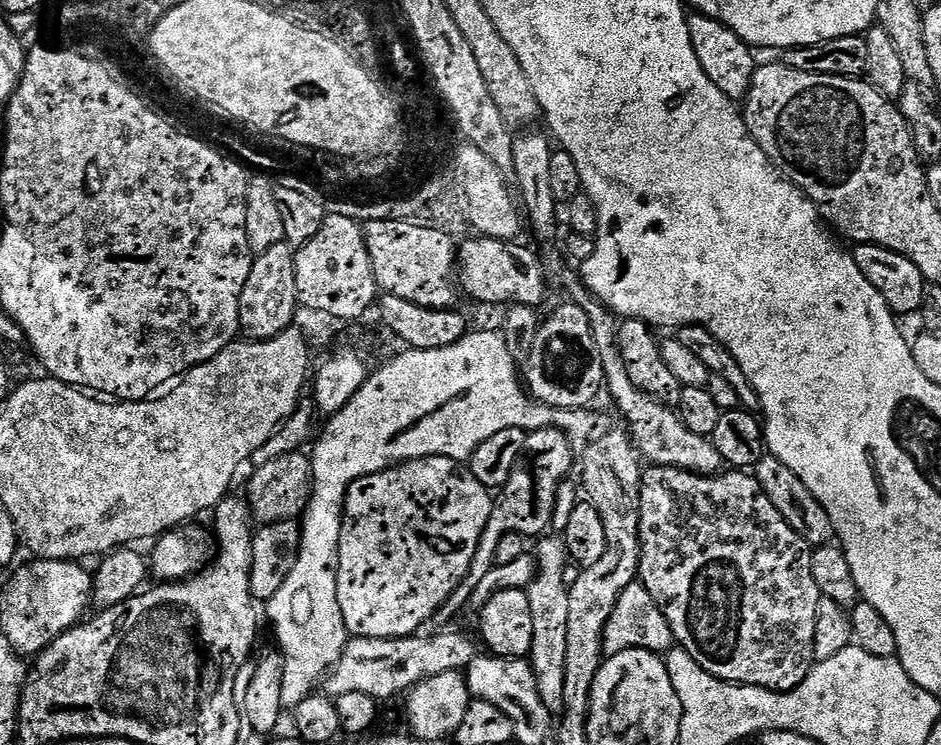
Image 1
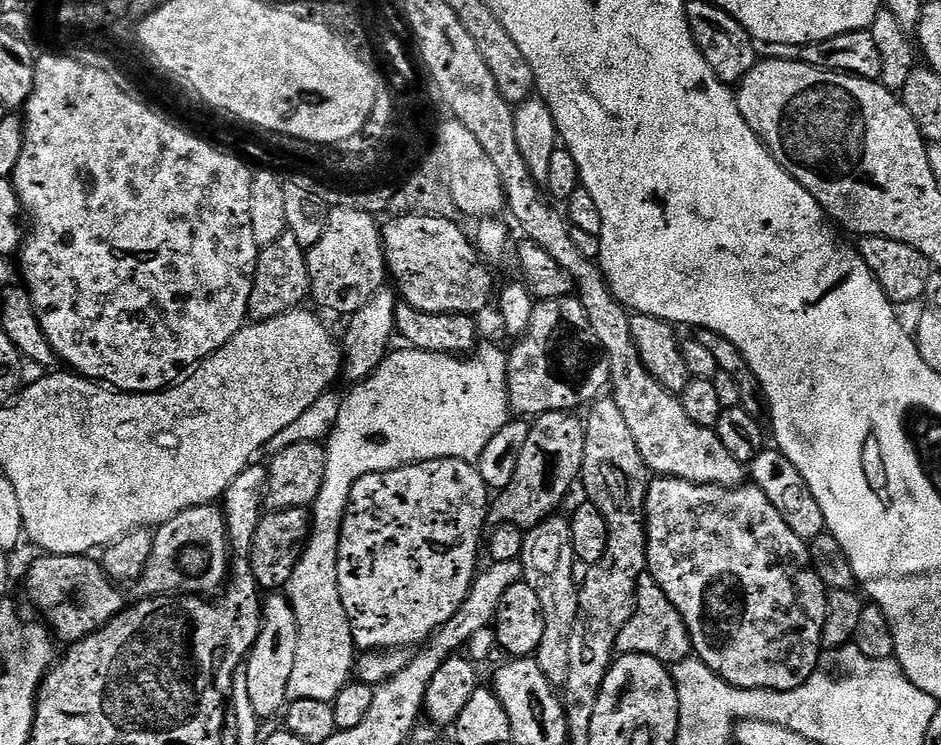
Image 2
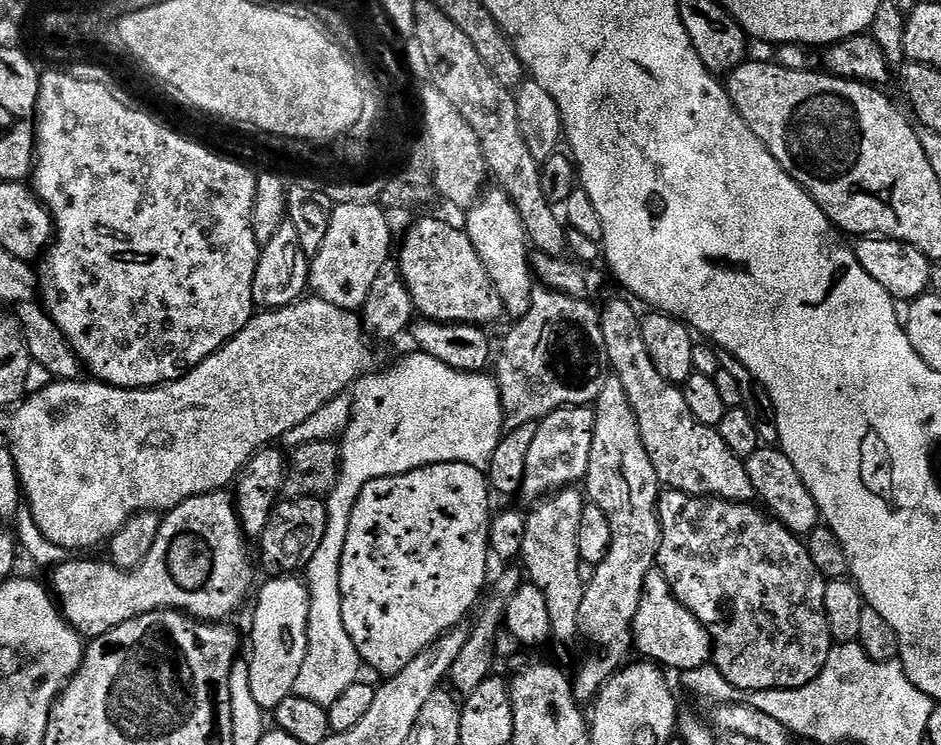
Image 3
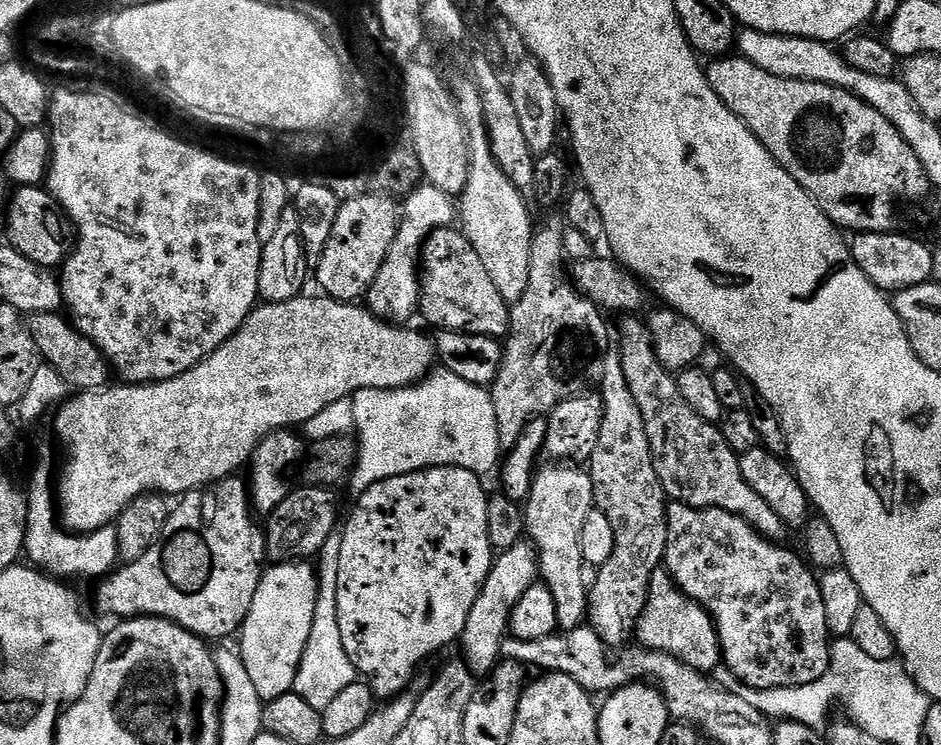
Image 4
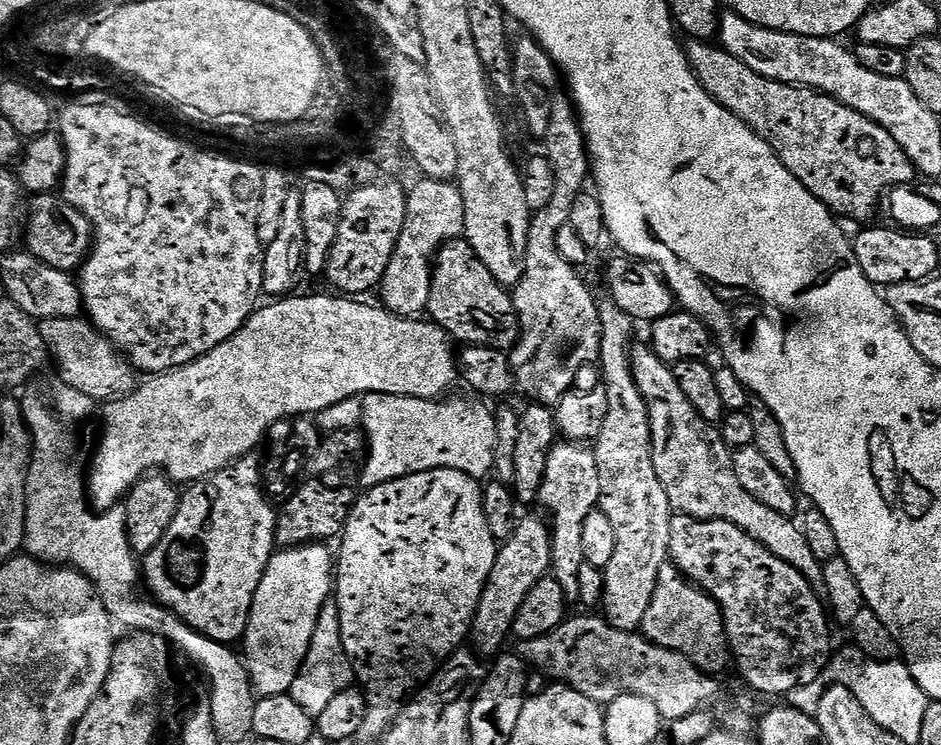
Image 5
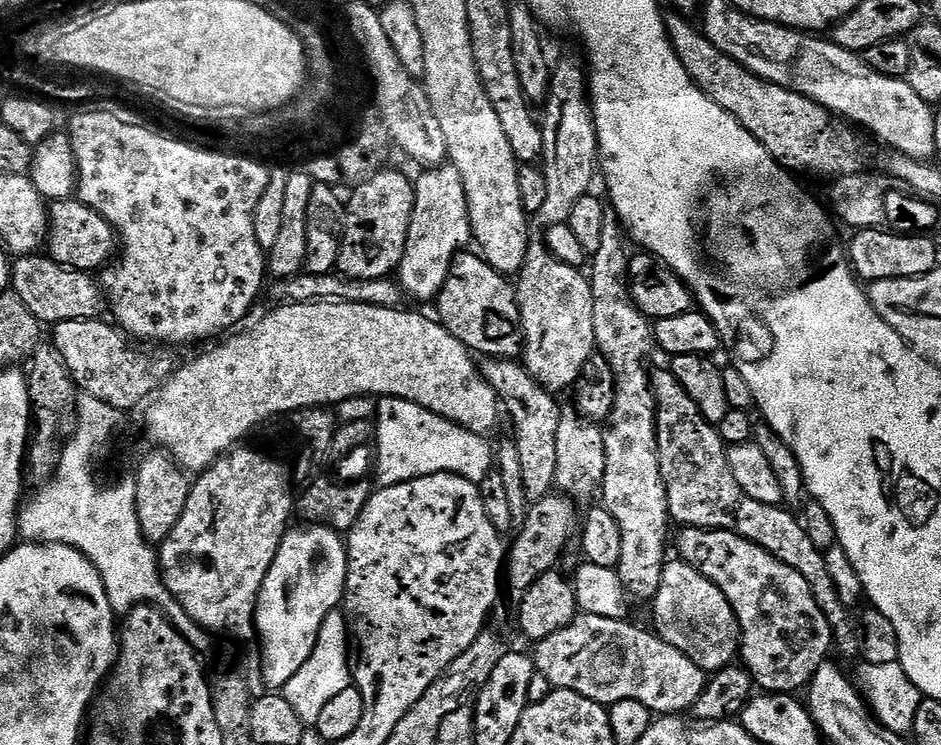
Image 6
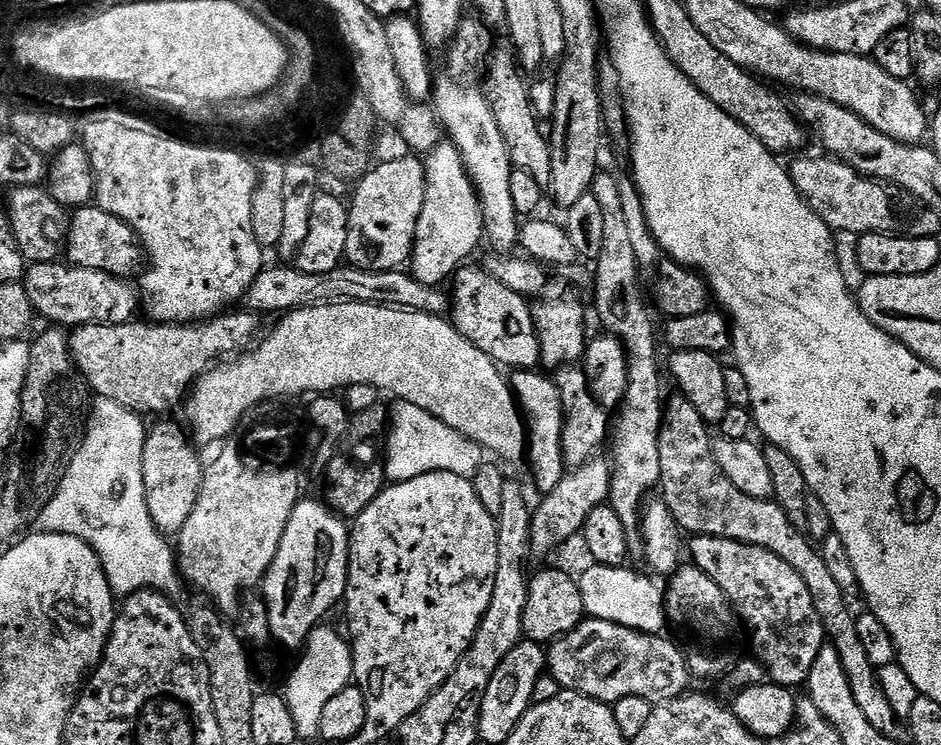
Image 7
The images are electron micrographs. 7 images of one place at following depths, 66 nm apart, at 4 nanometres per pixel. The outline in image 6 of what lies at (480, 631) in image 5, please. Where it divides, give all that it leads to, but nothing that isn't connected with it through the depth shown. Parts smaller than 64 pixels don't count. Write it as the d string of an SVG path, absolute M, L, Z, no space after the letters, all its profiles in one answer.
M549 494L540 501L533 503L531 507L525 511L522 523L519 525L518 531L515 533L516 541L510 544L506 552L506 586L515 594L523 594L526 590L530 590L530 586L534 586L534 582L538 582L538 578L542 578L542 574L553 571L557 567L556 564L560 560L560 555L564 552L564 547L568 544L568 539L573 539L574 533L578 528L578 512L576 516L577 505L573 503L569 497L563 494Z

